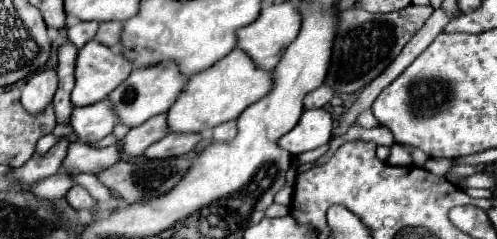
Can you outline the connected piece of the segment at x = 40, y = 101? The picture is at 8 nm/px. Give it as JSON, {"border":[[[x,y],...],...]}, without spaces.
{"border":[[[40,69],[32,73],[22,87],[22,105],[28,113],[40,113],[46,105],[52,103],[52,97],[58,89],[56,69]]]}

